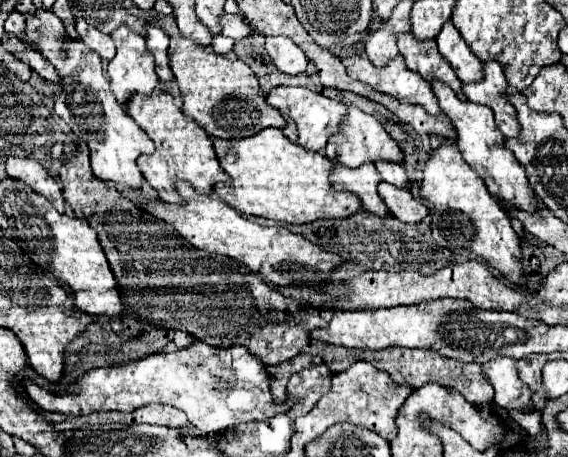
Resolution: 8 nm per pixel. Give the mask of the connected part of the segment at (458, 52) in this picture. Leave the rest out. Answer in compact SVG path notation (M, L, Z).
M448 21L436 37L438 51L450 61L454 73L462 83L476 83L482 79L482 61L466 47L458 29Z

